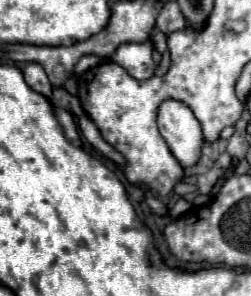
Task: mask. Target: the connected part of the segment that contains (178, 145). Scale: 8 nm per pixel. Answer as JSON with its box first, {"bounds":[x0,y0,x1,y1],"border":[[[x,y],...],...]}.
{"bounds":[158,99,204,167],"border":[[[176,99],[162,101],[158,107],[158,129],[182,167],[190,167],[200,159],[204,135],[188,105]]]}

